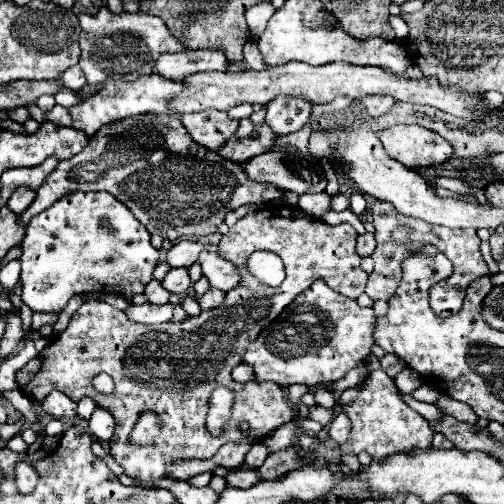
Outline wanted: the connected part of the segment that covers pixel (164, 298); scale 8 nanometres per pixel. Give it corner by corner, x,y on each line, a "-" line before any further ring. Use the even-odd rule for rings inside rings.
151,280
145,288
145,296
149,298
149,302
153,304
167,304
169,302
169,292
165,292
165,288
161,286
161,280

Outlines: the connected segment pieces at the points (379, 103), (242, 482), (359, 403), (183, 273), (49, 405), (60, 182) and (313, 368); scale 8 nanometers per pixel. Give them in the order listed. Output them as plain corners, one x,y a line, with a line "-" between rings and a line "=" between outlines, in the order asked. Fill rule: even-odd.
365,96
359,100
359,104
361,104
365,114
375,118
375,116
385,114
395,104
395,100
391,96
=
237,468
225,476
225,482
227,486
233,486
233,488
249,488
259,482
259,474
249,468
=
383,370
369,372
369,376
359,384
359,396
345,404
343,412
351,420
351,434
349,440
341,444
341,454
357,456
359,452
367,452
375,462
383,462
399,452
431,448
433,430
429,422
403,402
393,380
=
173,268
173,270
169,270
167,276
163,278
163,284
165,284
165,288
171,294
183,294
191,286
187,268
=
53,390
51,396
45,398
43,410
59,420
69,420
77,416
77,404
59,390
=
139,114
99,128
79,154
61,160
39,186
35,202
19,216
21,224
27,226
33,216
53,206
59,198
81,190
83,184
93,186
81,178
79,168
95,168
95,190
113,194
151,234
159,234
171,242
183,236
207,236
215,232
227,212
239,206
283,198
281,188
251,180
241,164
221,160
215,152
195,144
179,116
=
323,280
313,282
305,292
301,292
281,314
279,318
261,332
261,336
249,344
245,352
245,362
255,368
255,380
271,380
279,386
291,384
307,384
309,388
335,382
343,378
351,368
367,358
373,346
373,328
375,328
375,314
373,308
361,308
353,298
347,298
335,290
331,290
-
321,322
333,322
331,328
325,328

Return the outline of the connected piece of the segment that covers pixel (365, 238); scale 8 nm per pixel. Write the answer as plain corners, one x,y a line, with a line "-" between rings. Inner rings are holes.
371,232
361,234
361,236
357,238
357,254
359,254
361,258
365,258
365,256
371,256
373,250
375,250
375,236
373,236

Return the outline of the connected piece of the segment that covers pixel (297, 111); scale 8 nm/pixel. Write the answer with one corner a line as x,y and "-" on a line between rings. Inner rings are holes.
278,96
267,105
265,122
276,134
290,134
304,127
311,109
304,97

